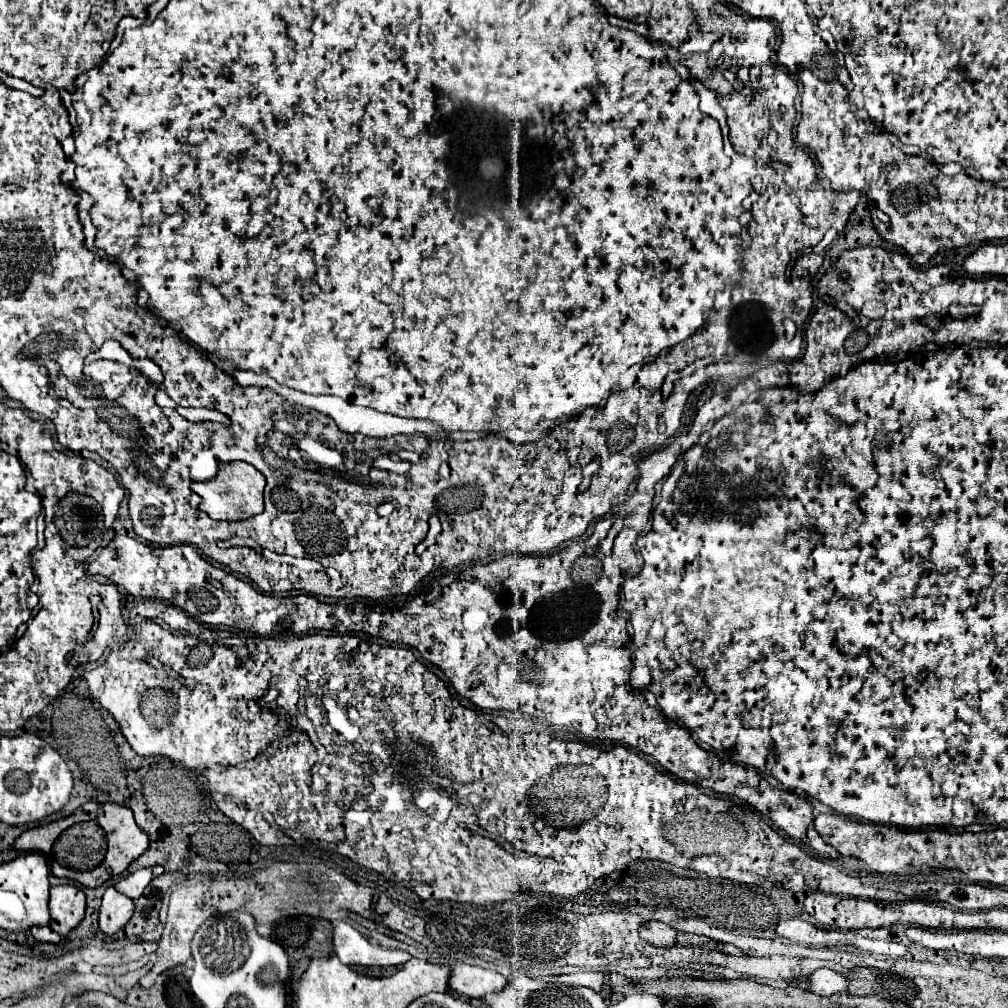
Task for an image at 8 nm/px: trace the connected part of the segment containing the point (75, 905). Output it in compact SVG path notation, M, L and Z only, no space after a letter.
M75 885L51 887L49 913L51 913L49 923L47 925L33 925L31 933L37 941L59 943L83 919L85 893Z

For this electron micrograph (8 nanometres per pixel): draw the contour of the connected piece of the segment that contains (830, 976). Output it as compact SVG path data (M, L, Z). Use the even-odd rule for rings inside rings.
M817 969L809 977L809 991L817 995L833 995L833 993L845 993L847 991L847 979L831 969Z

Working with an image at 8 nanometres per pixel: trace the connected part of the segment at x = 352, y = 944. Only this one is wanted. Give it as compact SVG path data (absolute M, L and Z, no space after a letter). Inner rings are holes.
M337 923L333 931L333 947L337 957L345 965L365 965L365 967L387 967L387 965L403 965L411 959L407 951L399 949L383 949L379 945L371 945L357 929L349 923Z

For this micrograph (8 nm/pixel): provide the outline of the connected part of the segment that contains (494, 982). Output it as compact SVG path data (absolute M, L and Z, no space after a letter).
M451 965L449 987L465 997L483 997L487 993L497 993L507 985L507 979L491 969L473 965Z

